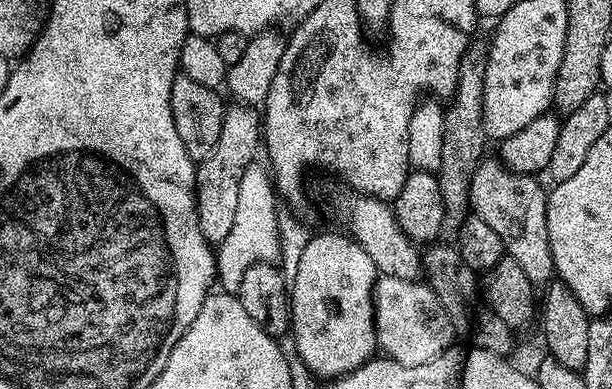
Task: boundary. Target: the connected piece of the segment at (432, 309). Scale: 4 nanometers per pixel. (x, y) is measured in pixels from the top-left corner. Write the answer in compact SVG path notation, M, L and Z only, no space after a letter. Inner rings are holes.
M379 275L378 281L374 284L374 325L378 335L379 349L389 359L404 366L424 366L424 362L432 362L432 358L448 351L453 345L450 343L456 340L452 322L448 318L444 306L440 306L440 298L436 298L430 285L422 280Z

